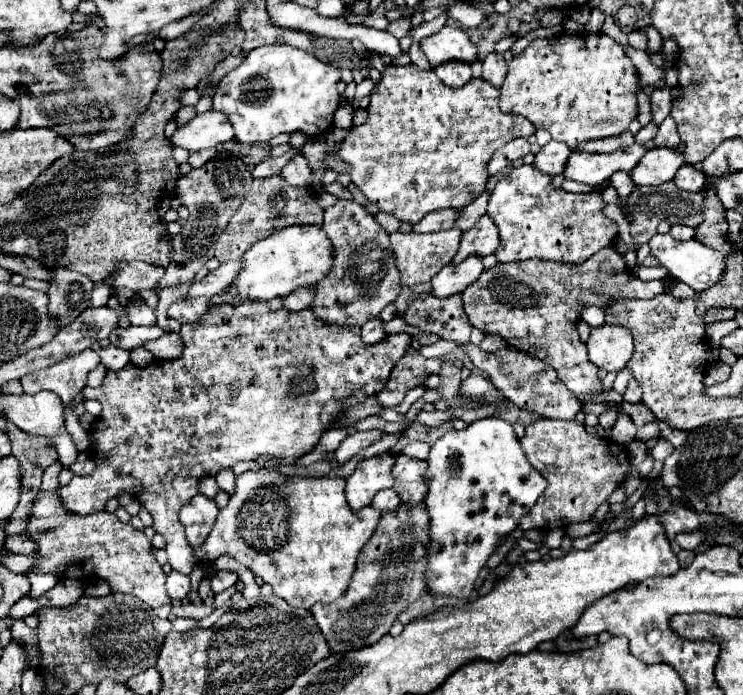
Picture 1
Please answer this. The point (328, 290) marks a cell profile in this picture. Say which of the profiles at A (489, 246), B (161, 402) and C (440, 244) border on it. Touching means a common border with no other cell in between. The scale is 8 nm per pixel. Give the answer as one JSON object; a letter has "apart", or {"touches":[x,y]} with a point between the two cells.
{"A":"apart","B":{"touches":[331,323]},"C":{"touches":[394,260]}}

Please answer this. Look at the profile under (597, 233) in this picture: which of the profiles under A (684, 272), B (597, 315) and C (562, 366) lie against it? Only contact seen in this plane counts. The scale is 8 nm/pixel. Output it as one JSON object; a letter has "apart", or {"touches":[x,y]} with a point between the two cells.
{"A":"apart","B":"apart","C":{"touches":[557,261]}}

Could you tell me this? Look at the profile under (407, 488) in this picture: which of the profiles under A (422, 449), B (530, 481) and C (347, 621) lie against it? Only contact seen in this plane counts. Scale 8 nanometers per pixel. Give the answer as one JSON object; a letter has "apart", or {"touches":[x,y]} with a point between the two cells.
{"A":{"touches":[412,458]},"B":{"touches":[425,479]},"C":{"touches":[412,504]}}

